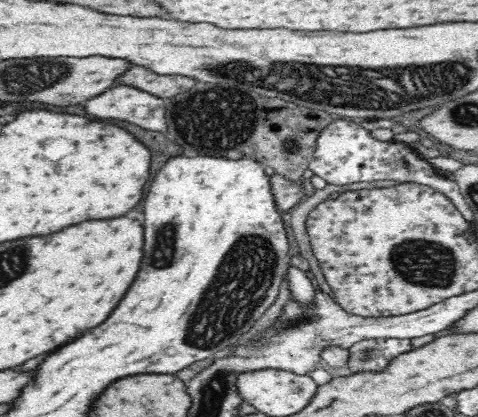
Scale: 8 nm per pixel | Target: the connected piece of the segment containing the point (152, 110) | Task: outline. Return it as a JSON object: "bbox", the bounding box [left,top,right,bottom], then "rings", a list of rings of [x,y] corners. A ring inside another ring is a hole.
{"bbox":[86,85,168,133],"rings":[[[122,85],[122,87],[114,87],[114,89],[94,97],[94,99],[90,99],[86,103],[86,113],[94,115],[98,119],[122,119],[122,121],[128,121],[128,123],[136,123],[142,129],[166,133],[166,117],[164,117],[164,113],[166,113],[168,101],[168,98],[154,97],[154,95],[148,95],[146,91]]]}

